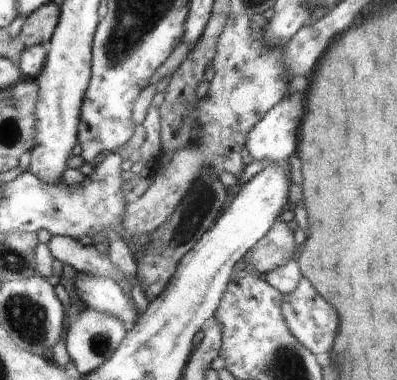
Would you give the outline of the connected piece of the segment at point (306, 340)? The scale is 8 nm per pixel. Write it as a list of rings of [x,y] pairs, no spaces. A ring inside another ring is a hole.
[[[303,277],[299,280],[297,288],[291,294],[282,296],[281,310],[287,328],[297,338],[303,348],[309,348],[313,354],[327,354],[331,352],[331,346],[339,328],[339,317],[335,308],[325,302],[315,288],[311,288],[311,283]]]

